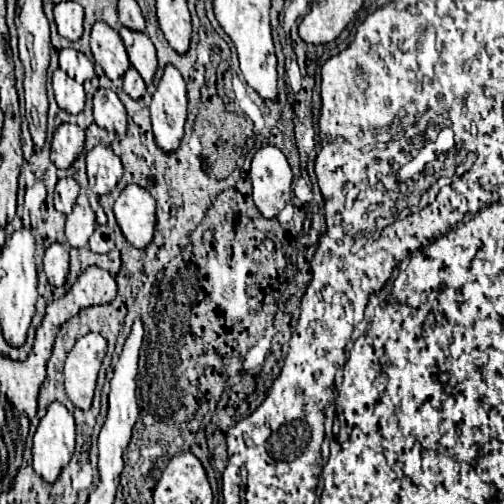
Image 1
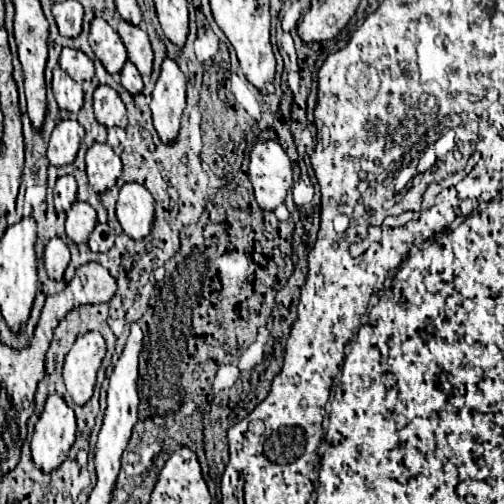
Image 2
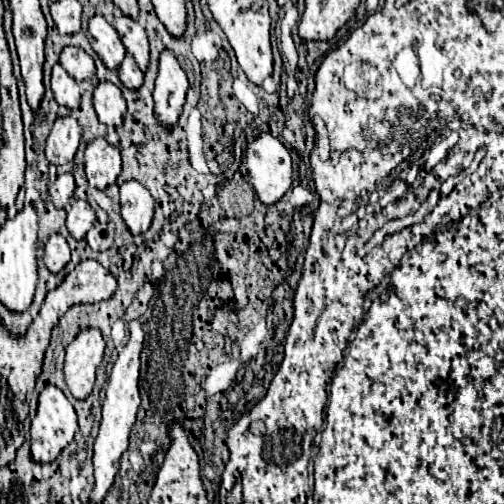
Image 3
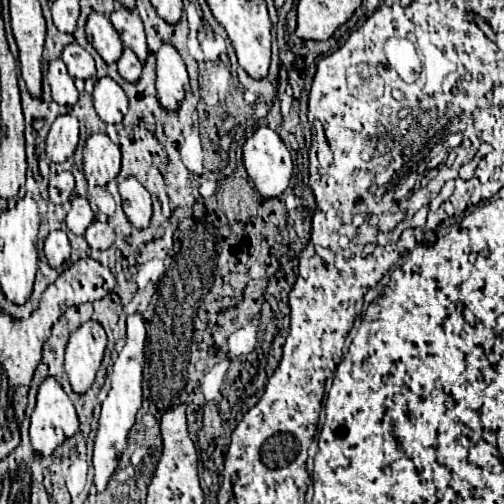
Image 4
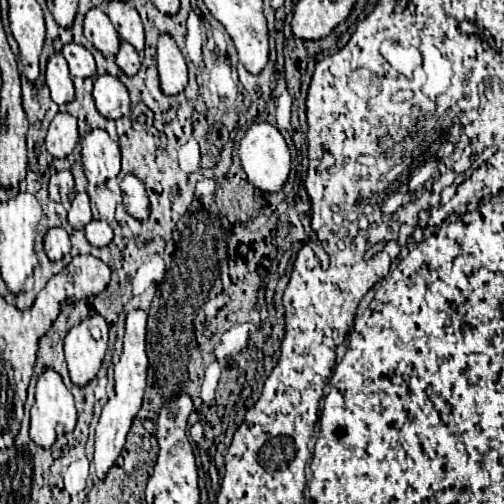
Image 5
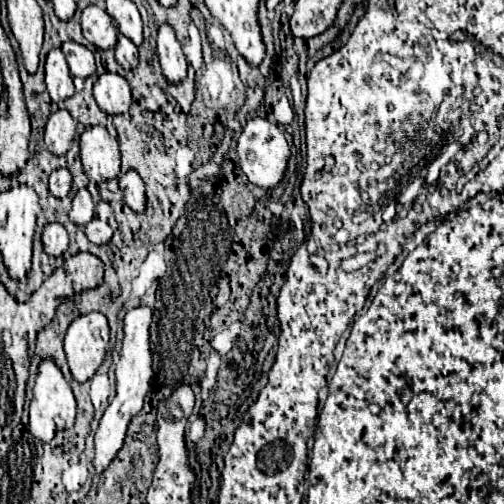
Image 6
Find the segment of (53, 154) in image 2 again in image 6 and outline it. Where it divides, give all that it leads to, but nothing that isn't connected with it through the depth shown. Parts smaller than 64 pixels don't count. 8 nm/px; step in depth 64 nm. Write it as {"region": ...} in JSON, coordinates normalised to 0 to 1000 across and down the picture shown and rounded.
{"region":[[[127,214],[111,218],[99,230],[99,238],[91,246],[91,262],[87,262],[87,282],[91,282],[95,298],[111,310],[131,306],[143,290],[147,270],[151,270],[151,242],[139,230],[139,222]]]}

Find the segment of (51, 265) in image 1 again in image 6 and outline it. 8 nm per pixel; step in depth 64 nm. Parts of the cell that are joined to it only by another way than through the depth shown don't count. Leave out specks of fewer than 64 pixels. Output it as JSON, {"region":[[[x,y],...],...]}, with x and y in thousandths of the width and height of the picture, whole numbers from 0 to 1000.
{"region":[[[115,440],[91,444],[83,460],[83,480],[87,480],[87,500],[95,508],[123,508],[135,496],[135,460]]]}

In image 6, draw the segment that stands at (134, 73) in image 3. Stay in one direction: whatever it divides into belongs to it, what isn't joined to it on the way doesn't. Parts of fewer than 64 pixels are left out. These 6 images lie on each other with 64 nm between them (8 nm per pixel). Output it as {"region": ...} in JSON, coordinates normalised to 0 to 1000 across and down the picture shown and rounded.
{"region":[[[234,67],[234,87],[230,87],[230,123],[242,135],[266,139],[274,131],[274,95],[266,91],[262,79],[254,79],[250,71]]]}

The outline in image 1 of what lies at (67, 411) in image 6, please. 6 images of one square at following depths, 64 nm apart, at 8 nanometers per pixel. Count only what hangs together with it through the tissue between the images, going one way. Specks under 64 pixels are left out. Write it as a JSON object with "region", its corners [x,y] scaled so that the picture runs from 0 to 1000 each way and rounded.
{"region":[[[115,798],[99,802],[67,861],[67,937],[107,960],[147,901],[147,829]]]}

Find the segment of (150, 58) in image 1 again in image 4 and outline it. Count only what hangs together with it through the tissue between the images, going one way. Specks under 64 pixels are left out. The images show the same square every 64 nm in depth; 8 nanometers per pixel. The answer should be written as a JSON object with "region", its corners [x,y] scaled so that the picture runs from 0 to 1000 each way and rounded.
{"region":[[[234,16],[222,24],[218,44],[234,60],[246,91],[262,95],[262,103],[274,111],[274,119],[286,123],[294,111],[294,91],[290,91],[290,67],[286,67],[278,32],[266,20]]]}

